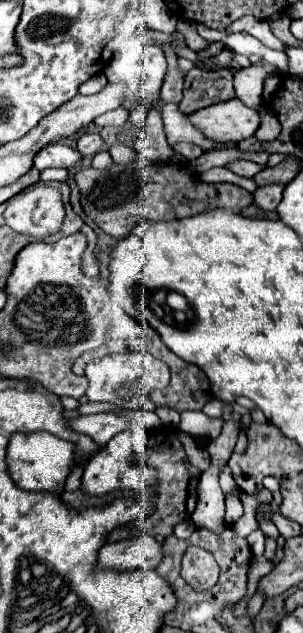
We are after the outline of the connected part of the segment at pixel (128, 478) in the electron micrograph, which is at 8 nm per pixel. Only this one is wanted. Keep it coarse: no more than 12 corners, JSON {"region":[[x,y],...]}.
{"region":[[130,430],[116,434],[82,474],[86,494],[140,490],[154,470],[134,464]]}

